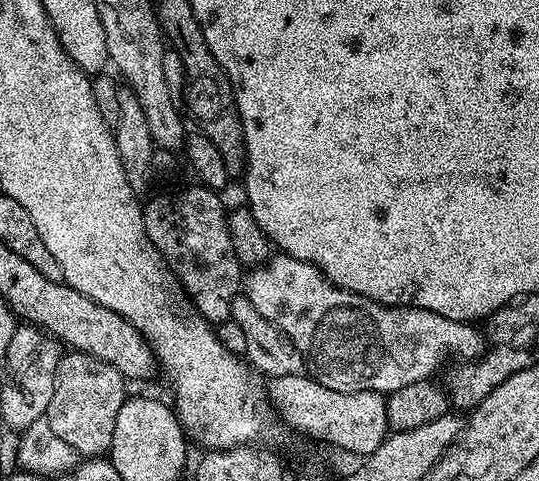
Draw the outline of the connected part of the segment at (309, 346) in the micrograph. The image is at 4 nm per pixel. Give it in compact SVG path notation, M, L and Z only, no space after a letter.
M276 255L267 262L266 267L253 268L249 273L252 274L249 277L247 274L246 277L246 295L250 299L250 303L254 303L254 307L258 307L258 311L262 315L266 315L266 319L273 321L280 328L280 332L285 333L291 339L296 350L304 356L307 368L315 374L323 385L331 389L337 389L343 393L353 393L354 391L366 391L370 389L374 393L387 395L398 391L402 387L406 387L410 383L418 383L419 381L431 378L433 376L431 373L439 367L440 361L446 360L451 353L456 357L464 357L460 359L472 359L481 352L480 341L482 345L482 333L481 330L479 333L473 324L467 321L451 321L442 315L431 313L428 309L392 308L386 305L380 305L377 301L371 301L368 297L352 293L349 289L339 289L315 265L311 265L309 261L299 261L287 255Z

